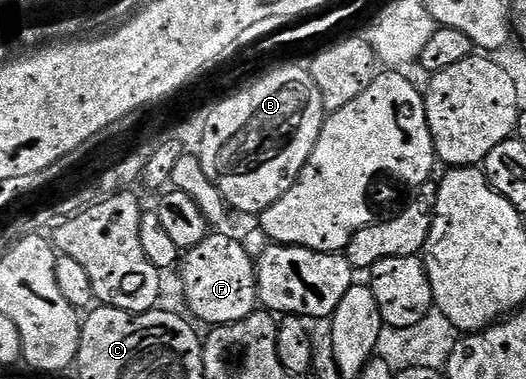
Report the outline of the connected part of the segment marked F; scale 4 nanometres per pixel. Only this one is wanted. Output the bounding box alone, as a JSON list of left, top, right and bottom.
[179,231,258,327]

